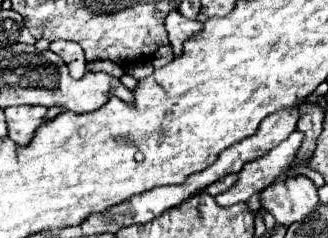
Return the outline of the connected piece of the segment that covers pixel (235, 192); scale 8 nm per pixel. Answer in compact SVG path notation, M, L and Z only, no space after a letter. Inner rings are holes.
M296 130L276 148L272 148L266 156L244 164L244 168L238 172L238 182L228 192L218 194L214 198L216 204L226 208L238 202L248 202L252 194L258 194L264 188L268 188L282 172L288 170L290 162L296 160L296 150L300 148L302 140L304 134Z

